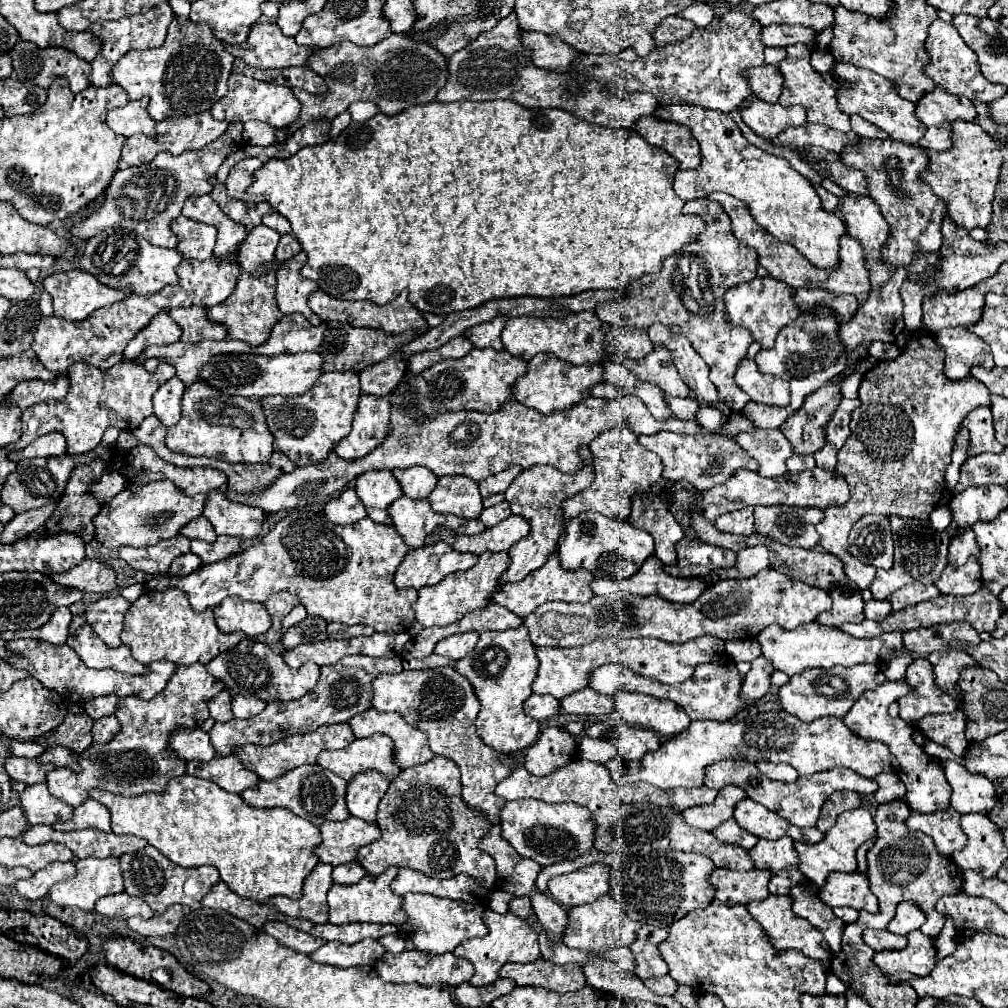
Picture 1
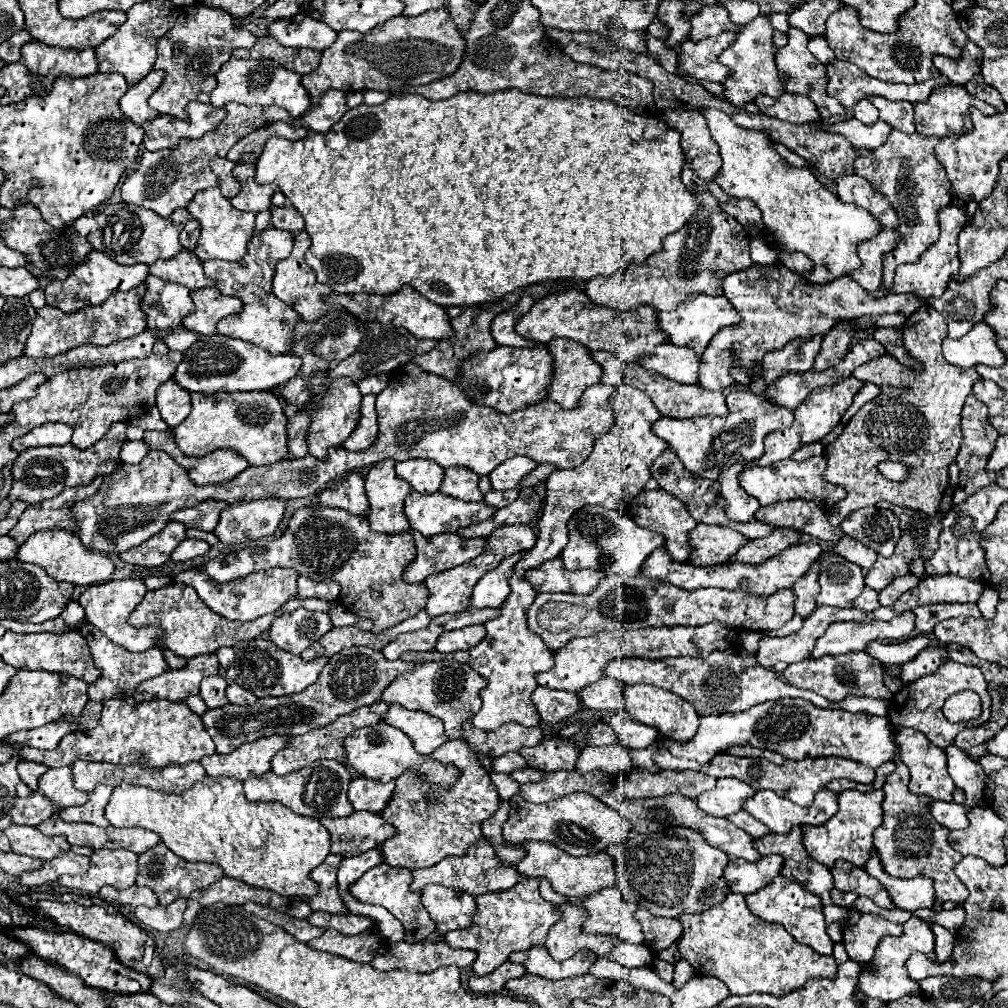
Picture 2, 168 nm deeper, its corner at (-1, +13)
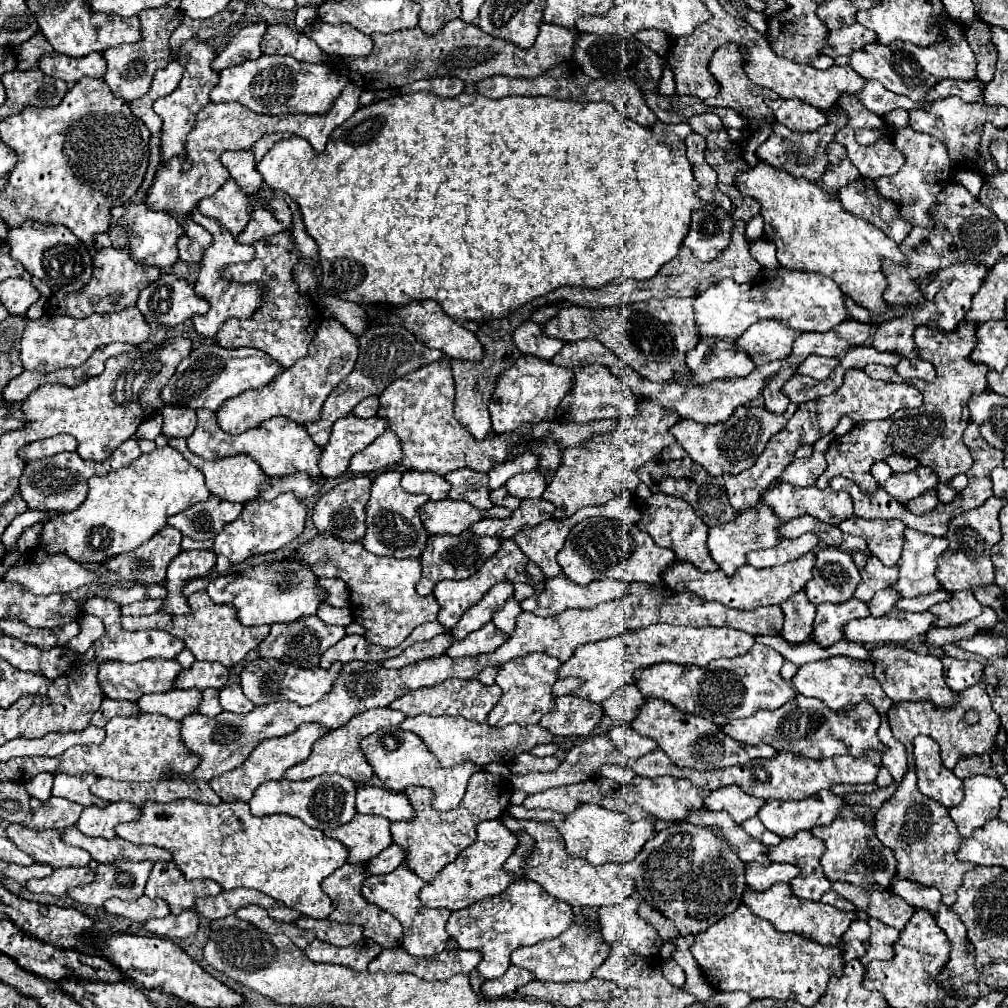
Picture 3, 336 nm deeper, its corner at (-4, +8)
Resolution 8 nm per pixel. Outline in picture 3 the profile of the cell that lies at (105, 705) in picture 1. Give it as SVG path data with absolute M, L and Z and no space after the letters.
M148 659L138 663L122 663L122 661L106 661L100 663L98 669L98 683L102 687L104 697L108 699L126 699L126 701L138 701L144 693L164 693L174 689L174 677L182 671L182 667L172 659Z

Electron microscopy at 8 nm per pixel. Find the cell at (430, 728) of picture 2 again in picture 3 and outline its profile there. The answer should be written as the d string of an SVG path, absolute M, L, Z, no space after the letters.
M416 715L416 717L406 717L400 723L402 729L416 733L428 751L438 759L442 767L454 767L466 761L472 761L480 767L488 763L502 763L510 765L516 755L522 751L532 751L536 745L550 743L554 735L540 727L540 725L530 725L530 727L520 727L520 725L504 725L504 727L490 727L486 723L476 723L476 721L466 721L462 717L432 717L432 715Z

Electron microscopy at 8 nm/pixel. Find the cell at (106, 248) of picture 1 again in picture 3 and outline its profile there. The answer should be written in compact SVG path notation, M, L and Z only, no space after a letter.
M130 203L130 205L114 207L110 213L112 213L112 221L110 221L108 237L116 249L128 251L128 255L136 263L156 265L160 269L168 269L178 261L176 241L184 235L184 229L170 213L152 211L144 207L144 203Z

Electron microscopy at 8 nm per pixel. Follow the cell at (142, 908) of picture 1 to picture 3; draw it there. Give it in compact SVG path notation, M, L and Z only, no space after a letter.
M142 895L140 899L136 901L120 901L120 899L108 899L104 903L104 909L108 913L114 913L114 915L122 915L122 917L128 917L132 921L148 921L152 917L166 917L170 911L168 911L168 903L164 899L150 899L146 895Z

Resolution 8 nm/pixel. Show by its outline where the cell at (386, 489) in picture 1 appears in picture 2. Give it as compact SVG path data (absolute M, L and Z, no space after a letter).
M377 462L365 476L365 494L369 498L369 528L381 534L411 532L403 512L405 498L413 488L395 474L395 462Z

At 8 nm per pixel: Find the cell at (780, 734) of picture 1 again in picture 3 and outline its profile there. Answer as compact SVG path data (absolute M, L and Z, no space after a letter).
M798 695L790 703L784 703L778 711L758 711L746 719L734 719L734 723L726 723L722 731L732 739L746 745L772 745L776 751L790 751L808 759L828 759L836 755L864 755L868 751L876 751L880 755L886 753L886 747L878 739L880 715L870 703L856 705L854 711L846 715L838 715L830 711L822 701L812 697Z

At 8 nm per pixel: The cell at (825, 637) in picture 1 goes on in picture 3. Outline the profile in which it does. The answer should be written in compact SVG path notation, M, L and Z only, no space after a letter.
M892 609L884 617L866 617L860 621L850 621L844 627L844 639L854 643L906 643L912 637L926 635L934 615L926 613L906 613Z

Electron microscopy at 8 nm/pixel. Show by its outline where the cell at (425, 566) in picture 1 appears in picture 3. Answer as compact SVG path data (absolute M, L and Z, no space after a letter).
M464 531L462 535L434 535L434 537L428 537L426 547L424 547L422 555L420 555L422 579L416 585L418 595L430 595L434 591L434 585L438 581L442 581L442 579L468 579L498 549L500 549L500 539L476 537L470 531Z

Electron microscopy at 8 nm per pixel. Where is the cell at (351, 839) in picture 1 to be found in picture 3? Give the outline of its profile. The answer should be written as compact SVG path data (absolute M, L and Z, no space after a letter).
M356 815L350 823L326 829L324 833L346 845L350 863L366 863L392 843L390 821L386 817Z

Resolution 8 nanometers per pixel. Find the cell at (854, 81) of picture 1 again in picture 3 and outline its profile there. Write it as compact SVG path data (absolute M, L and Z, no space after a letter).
M890 111L884 115L884 121L892 129L900 129L900 127L908 127L910 117L908 117L908 111Z

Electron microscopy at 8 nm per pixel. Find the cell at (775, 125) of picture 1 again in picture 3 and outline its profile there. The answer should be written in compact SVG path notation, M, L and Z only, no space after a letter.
M766 99L766 105L774 111L776 121L792 131L808 133L826 125L826 113L816 107L810 107L800 99Z

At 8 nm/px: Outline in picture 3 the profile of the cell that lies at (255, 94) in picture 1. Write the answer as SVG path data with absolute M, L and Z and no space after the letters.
M262 55L254 61L246 61L242 65L228 67L220 73L218 85L212 89L210 99L214 103L236 101L254 113L324 113L330 109L334 99L340 95L344 85L348 83L346 77L330 73L328 65L314 65L314 63L300 63L292 57L282 55Z

